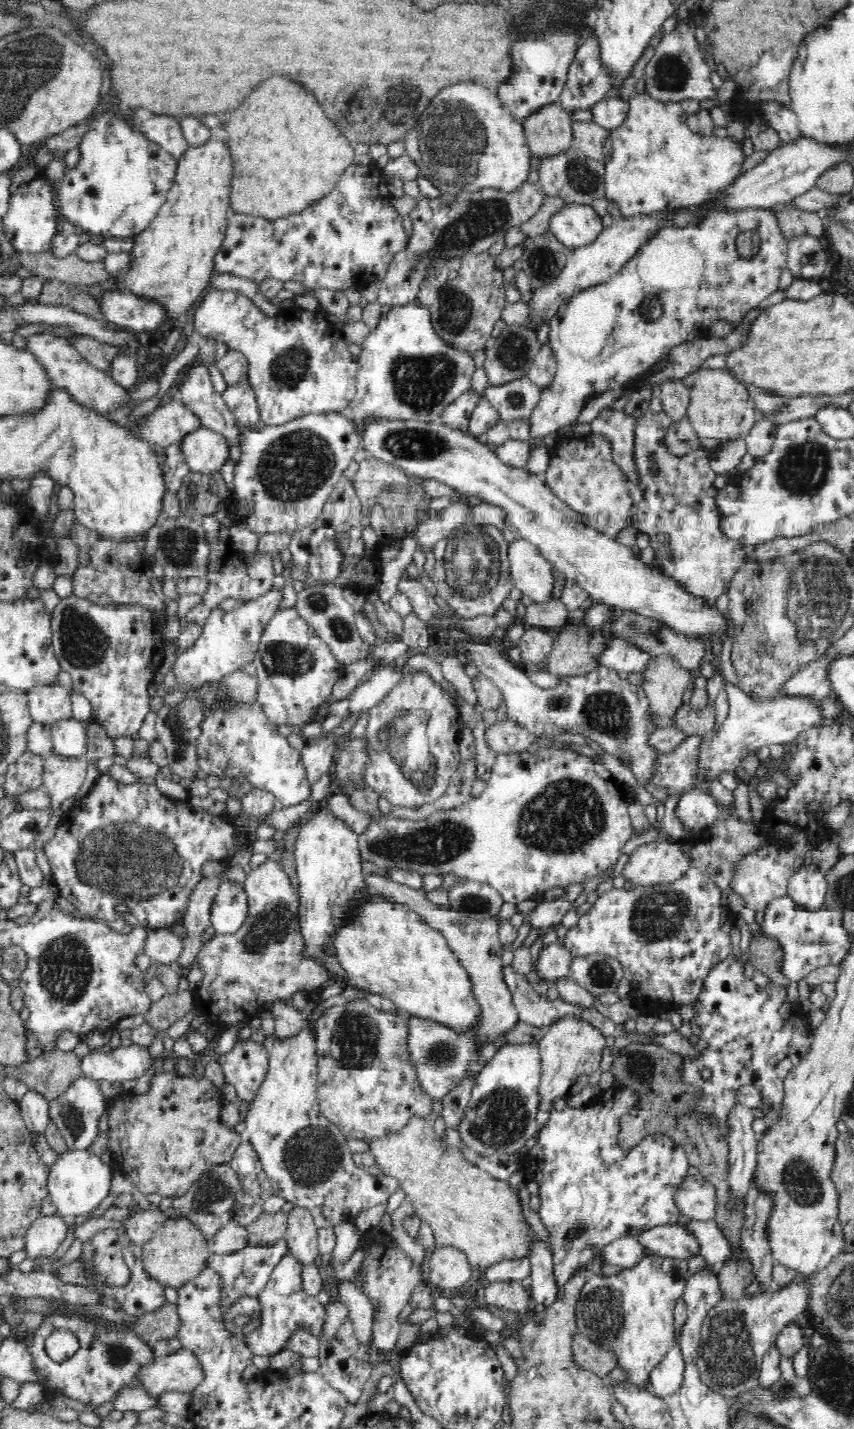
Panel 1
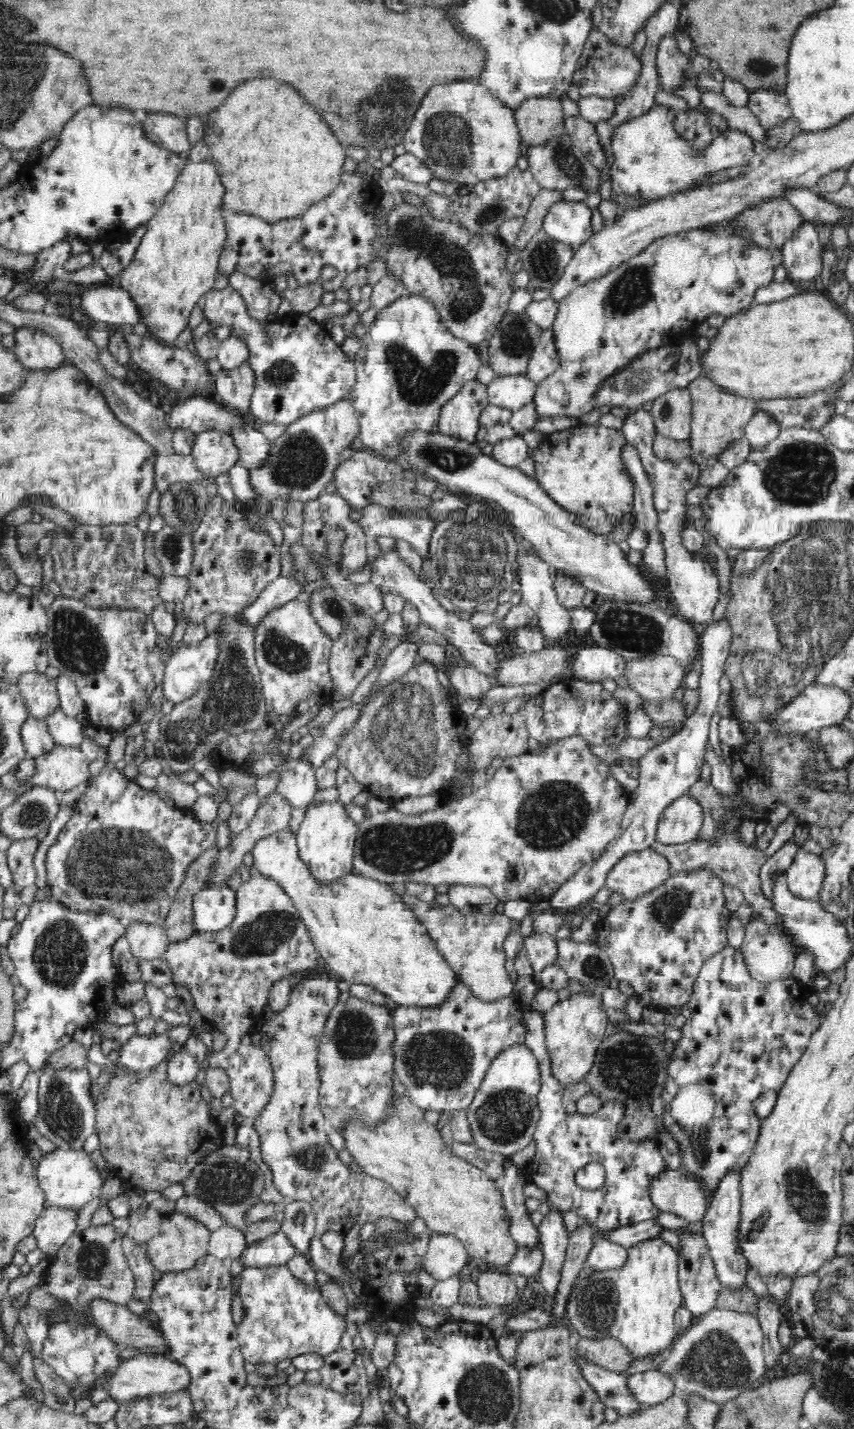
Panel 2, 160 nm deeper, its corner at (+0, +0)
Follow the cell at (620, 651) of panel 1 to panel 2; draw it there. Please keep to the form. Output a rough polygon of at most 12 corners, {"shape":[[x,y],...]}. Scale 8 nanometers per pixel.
{"shape":[[610,648],[576,652],[571,676],[613,679],[626,670],[622,654]]}

